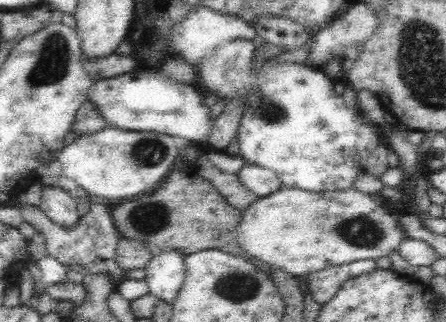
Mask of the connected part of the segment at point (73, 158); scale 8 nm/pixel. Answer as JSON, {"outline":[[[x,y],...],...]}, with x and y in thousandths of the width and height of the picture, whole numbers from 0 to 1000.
{"outline":[[[240,391],[222,407],[179,419],[132,475],[146,550],[168,562],[202,609],[238,621],[300,615],[357,575],[381,522],[404,494],[397,460],[417,447],[410,429],[341,407],[289,407]]]}

